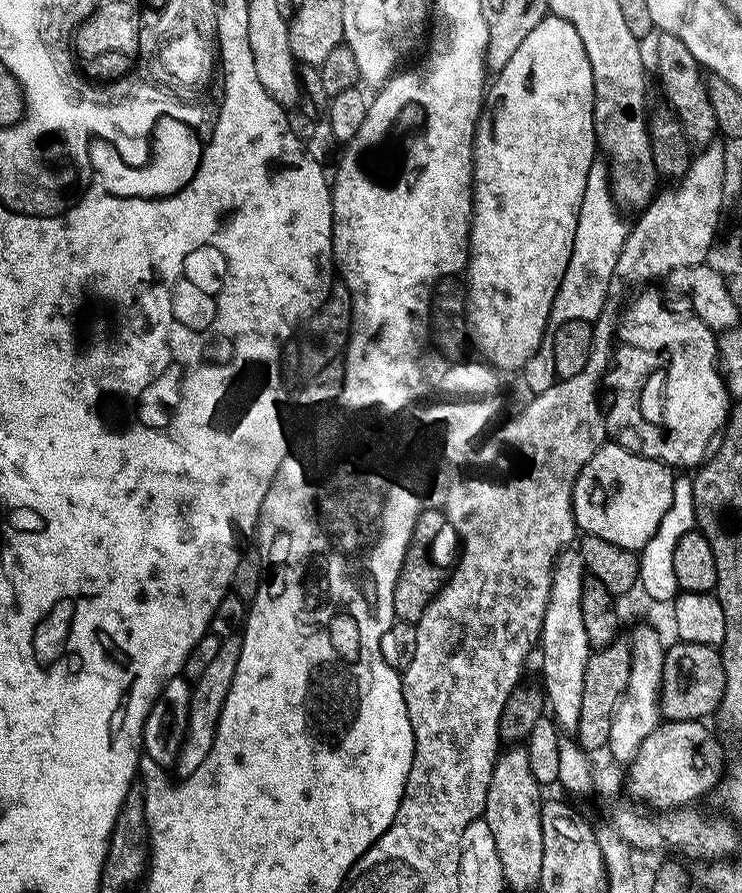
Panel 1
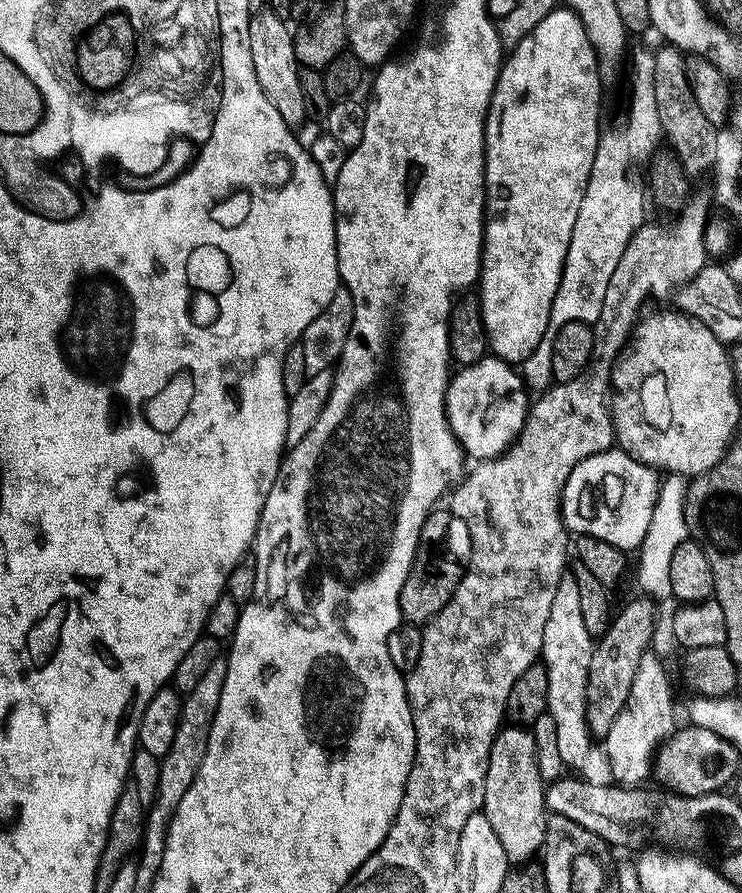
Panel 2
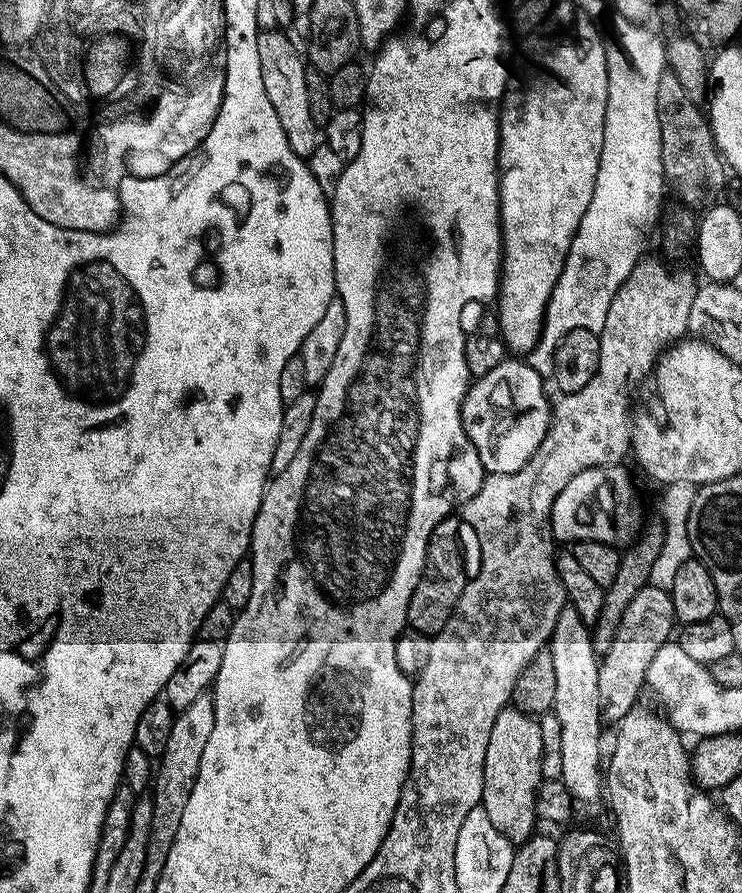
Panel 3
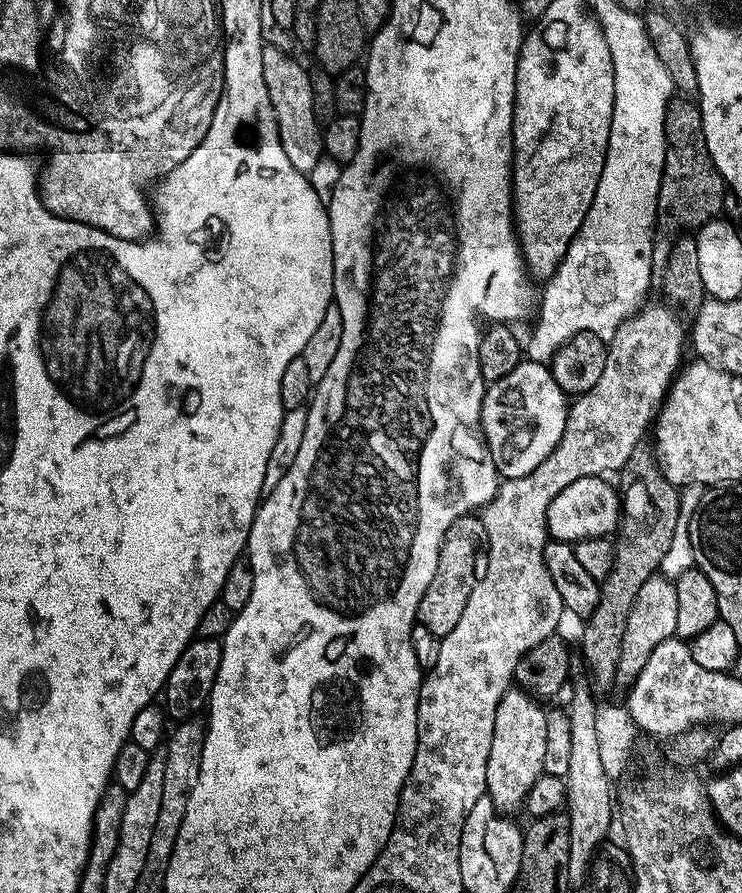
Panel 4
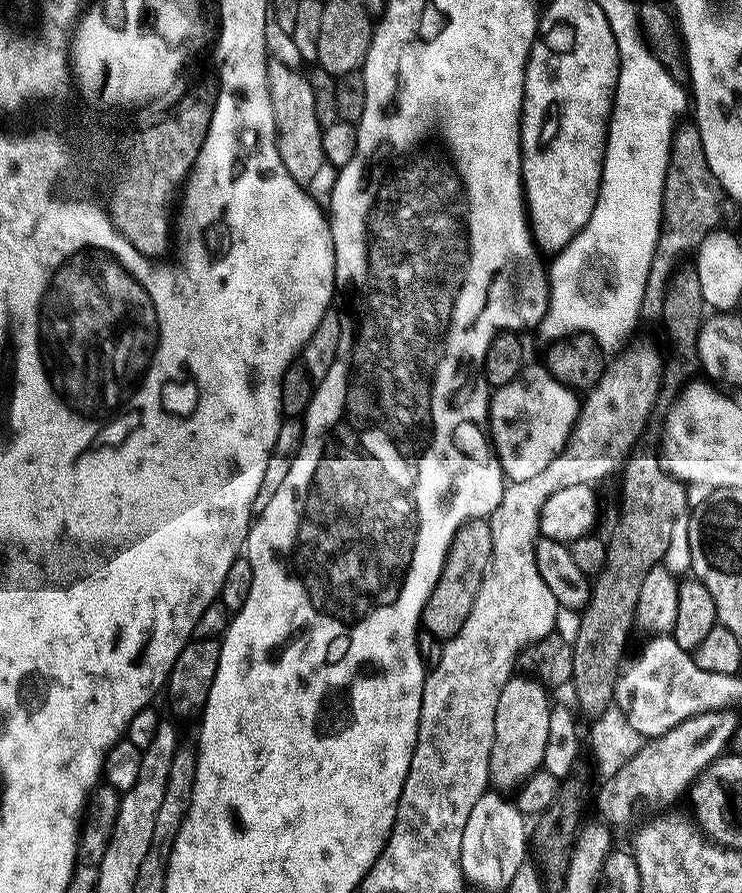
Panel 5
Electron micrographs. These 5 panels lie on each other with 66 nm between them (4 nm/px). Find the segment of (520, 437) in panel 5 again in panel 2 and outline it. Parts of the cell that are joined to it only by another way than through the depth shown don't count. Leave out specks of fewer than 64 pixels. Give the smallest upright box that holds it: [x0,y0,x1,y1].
[444,354,529,461]

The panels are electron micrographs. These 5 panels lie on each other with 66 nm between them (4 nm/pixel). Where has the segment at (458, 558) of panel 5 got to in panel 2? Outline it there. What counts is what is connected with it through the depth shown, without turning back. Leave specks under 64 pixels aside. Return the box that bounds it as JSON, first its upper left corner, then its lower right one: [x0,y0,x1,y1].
[400,506,462,626]

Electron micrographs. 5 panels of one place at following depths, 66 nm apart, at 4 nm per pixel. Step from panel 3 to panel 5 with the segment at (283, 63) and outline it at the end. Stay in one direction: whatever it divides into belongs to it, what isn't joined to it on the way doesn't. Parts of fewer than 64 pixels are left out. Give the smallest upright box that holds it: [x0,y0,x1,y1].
[268,62,326,186]

